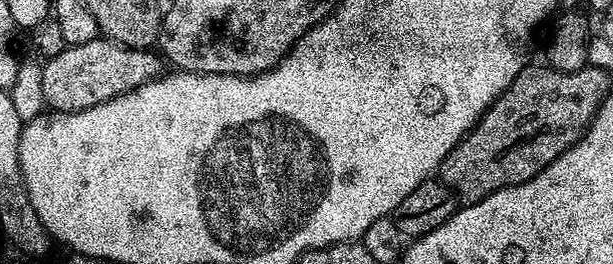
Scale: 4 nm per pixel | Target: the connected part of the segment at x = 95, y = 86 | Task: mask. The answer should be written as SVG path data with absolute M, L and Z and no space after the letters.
M98 37L86 45L67 46L58 57L47 60L40 71L40 91L52 111L90 109L160 78L160 63L161 56L155 50L123 47L113 39Z

